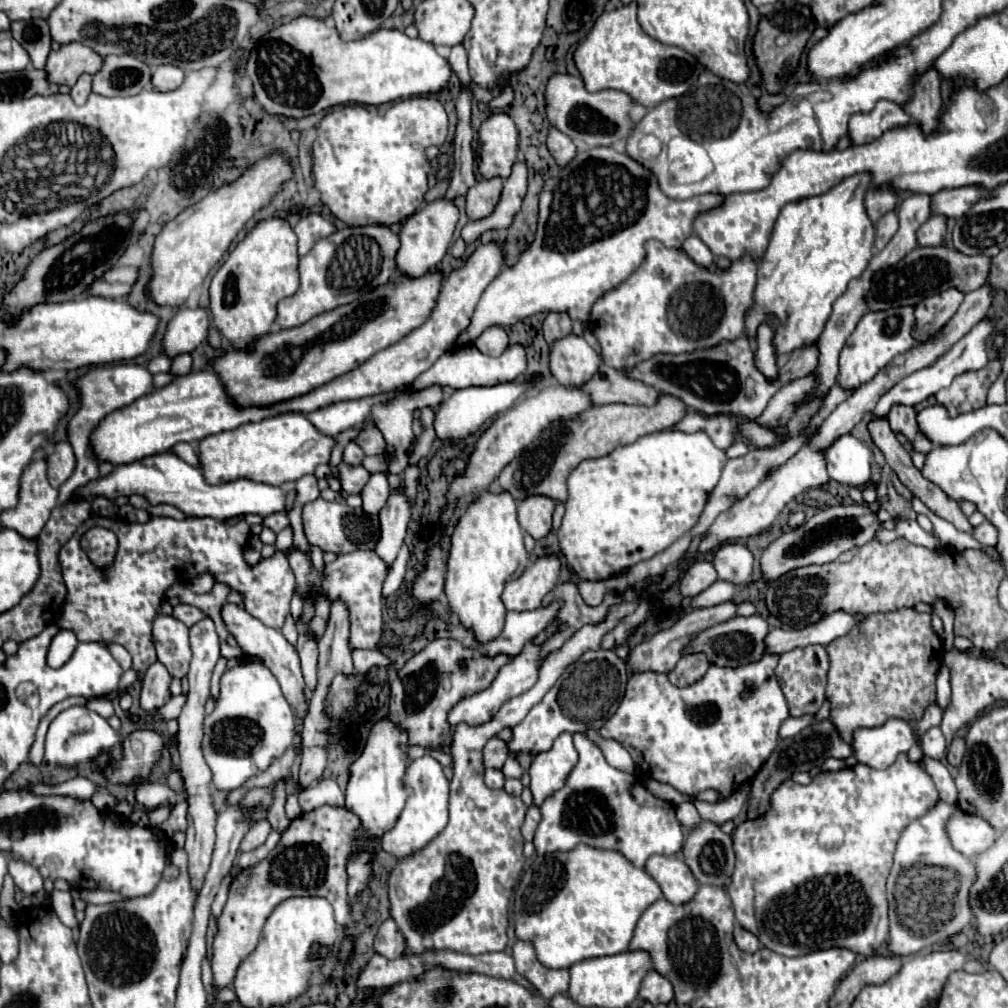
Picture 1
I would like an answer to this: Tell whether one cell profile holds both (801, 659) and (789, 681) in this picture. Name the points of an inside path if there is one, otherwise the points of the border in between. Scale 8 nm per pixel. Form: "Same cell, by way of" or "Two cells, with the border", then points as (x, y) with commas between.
Same cell, by way of (806, 676)

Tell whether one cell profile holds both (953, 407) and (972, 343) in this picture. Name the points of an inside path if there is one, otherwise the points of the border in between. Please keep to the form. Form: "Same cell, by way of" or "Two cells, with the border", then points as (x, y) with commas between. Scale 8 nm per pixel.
Two cells, with the border (936, 396), (938, 391), (949, 387), (958, 375), (963, 375), (968, 371), (979, 371), (986, 367), (992, 356)

